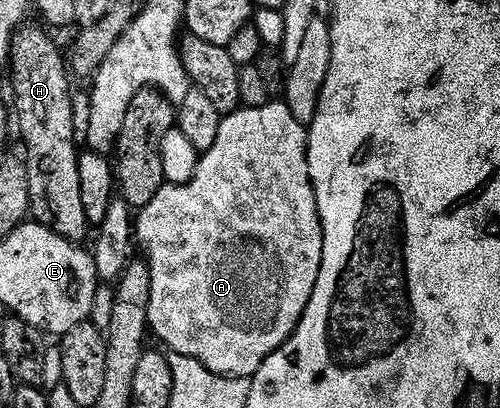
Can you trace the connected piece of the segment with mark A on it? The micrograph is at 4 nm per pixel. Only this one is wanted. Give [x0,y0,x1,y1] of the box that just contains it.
[136,100,322,378]

